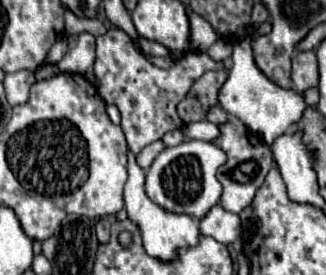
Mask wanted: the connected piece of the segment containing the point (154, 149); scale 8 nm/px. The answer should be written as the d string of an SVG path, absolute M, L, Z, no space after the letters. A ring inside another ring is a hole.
M162 141L150 143L150 145L144 147L144 149L140 151L140 155L136 157L136 159L138 159L138 165L140 165L144 171L148 171L150 165L152 165L152 161L154 161L154 157L156 157L158 153L162 153L162 149L166 149L166 145L162 145Z

